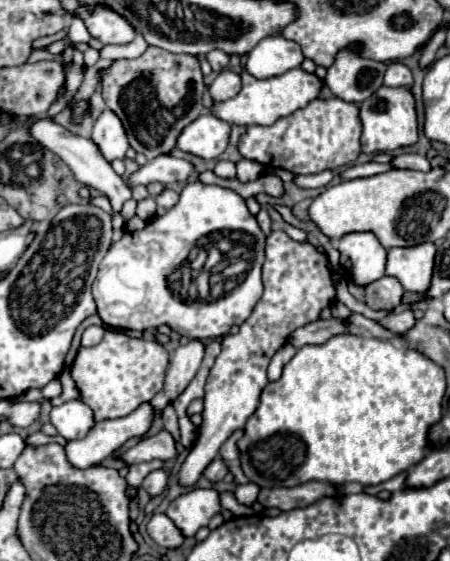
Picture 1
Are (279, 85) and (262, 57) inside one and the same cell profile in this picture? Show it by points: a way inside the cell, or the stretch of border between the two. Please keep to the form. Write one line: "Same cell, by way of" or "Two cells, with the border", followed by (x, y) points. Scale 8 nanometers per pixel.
Two cells, with the border (248, 54), (246, 70), (254, 78), (273, 78), (274, 76), (285, 74), (288, 70), (292, 70), (292, 68), (301, 67)

